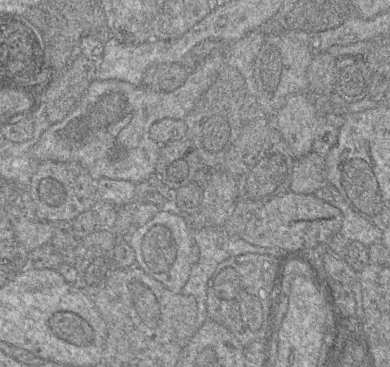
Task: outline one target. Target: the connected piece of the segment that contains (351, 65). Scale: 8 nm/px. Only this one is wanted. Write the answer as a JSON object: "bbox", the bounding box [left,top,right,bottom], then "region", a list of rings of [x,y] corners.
{"bbox":[334,56,372,103],"region":[[[364,56],[338,57],[334,92],[348,103],[359,101],[368,96],[372,75]]]}

